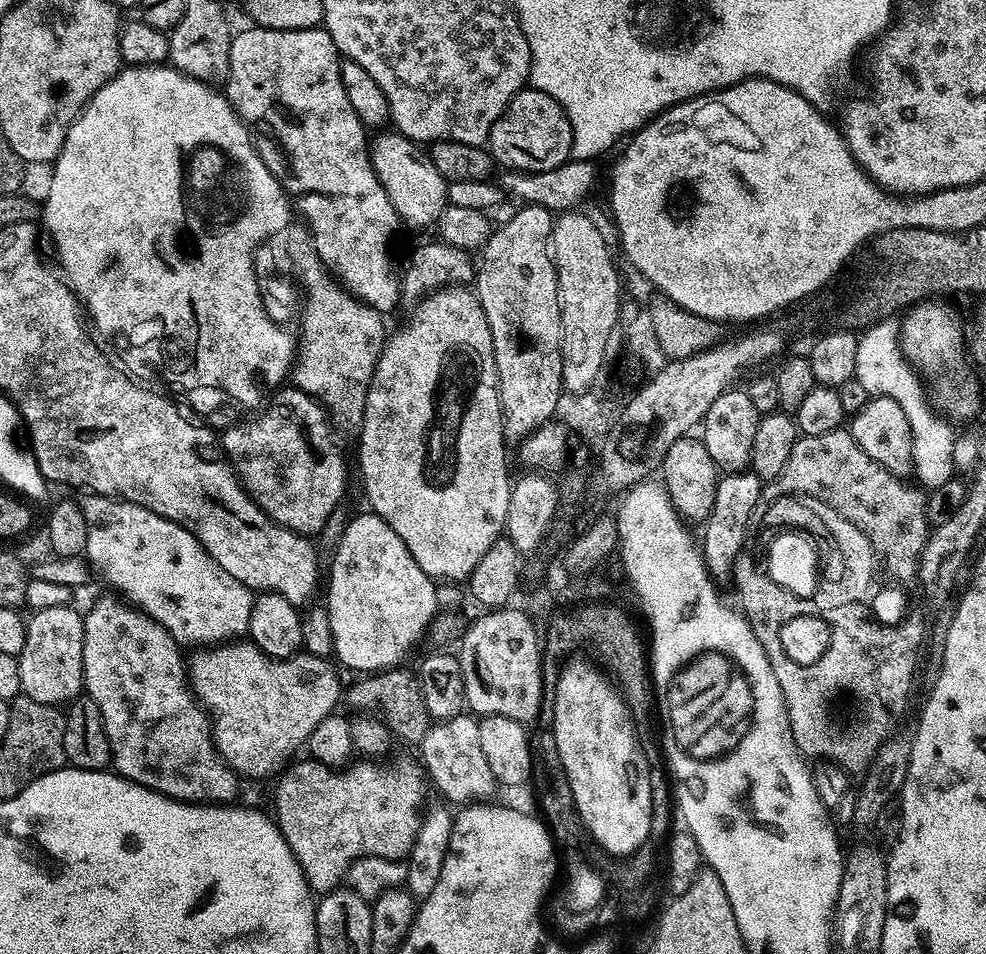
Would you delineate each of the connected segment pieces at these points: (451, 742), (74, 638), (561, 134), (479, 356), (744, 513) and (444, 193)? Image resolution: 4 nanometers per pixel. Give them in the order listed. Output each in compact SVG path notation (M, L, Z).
M461 714L433 723L422 742L418 752L424 758L424 768L428 771L427 779L436 783L443 799L452 806L469 806L488 802L498 791L494 774L490 770L490 762L486 762L486 754L482 751L478 726L480 720L472 714Z
M54 606L50 610L32 612L26 620L26 646L20 651L22 693L43 704L67 705L81 695L84 687L82 642L84 618L72 606Z
M534 87L516 95L491 128L487 147L492 158L508 170L545 172L568 162L572 153L573 132L561 104Z
M453 286L451 288L441 288L440 291L431 293L427 298L420 301L416 312L412 316L412 321L397 334L396 337L387 341L384 353L380 355L380 360L376 364L376 369L372 375L372 381L368 387L368 396L364 400L364 415L362 417L362 425L364 429L360 432L360 472L364 475L364 492L368 495L367 507L376 515L380 516L391 526L394 534L398 534L398 538L402 538L402 542L406 542L406 550L410 550L410 554L414 558L414 562L418 562L418 566L422 566L422 570L426 575L432 577L436 582L464 582L469 579L478 562L480 562L487 551L495 546L497 540L501 539L502 533L505 531L507 522L507 506L510 501L513 481L508 480L508 460L504 457L504 444L506 445L506 437L504 434L504 413L500 411L500 383L498 382L498 374L496 373L496 363L494 362L494 346L492 345L492 335L490 334L490 326L486 322L486 314L482 310L480 300L476 297L475 291L469 290L464 286Z
M750 470L730 472L717 479L714 506L710 510L708 519L702 524L704 564L715 577L733 575L736 559L745 546L744 539L748 534L748 523L752 520L752 511L760 497L761 487L762 482Z
M395 130L383 132L379 133L381 136L377 140L371 141L370 155L374 170L378 174L378 182L382 182L386 198L390 198L390 206L394 206L397 217L403 223L405 220L412 228L435 225L442 210L449 205L449 183L435 169L429 153L417 141Z

